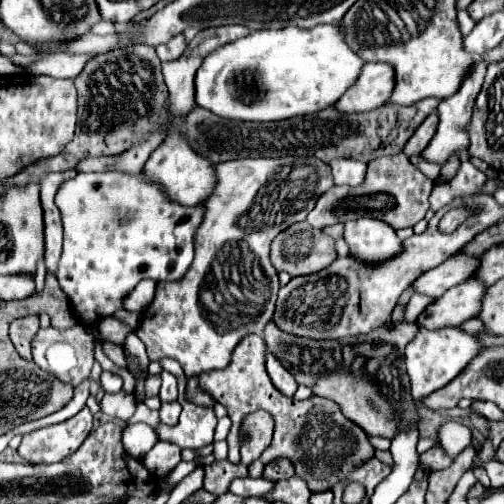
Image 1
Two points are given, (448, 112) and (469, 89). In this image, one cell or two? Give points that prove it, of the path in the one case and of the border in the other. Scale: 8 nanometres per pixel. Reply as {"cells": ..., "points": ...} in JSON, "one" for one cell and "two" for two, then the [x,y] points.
{"cells":"one","points":[[450,116]]}

